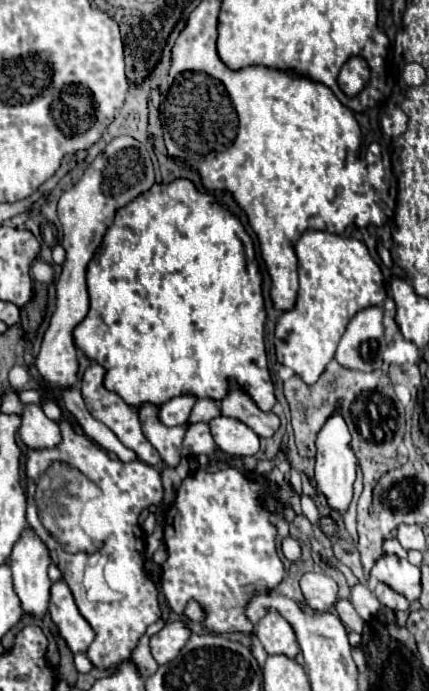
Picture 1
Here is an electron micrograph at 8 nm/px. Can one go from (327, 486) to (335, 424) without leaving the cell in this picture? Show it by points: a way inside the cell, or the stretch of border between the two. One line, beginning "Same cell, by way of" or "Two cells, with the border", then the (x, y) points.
Same cell, by way of (329, 455)

